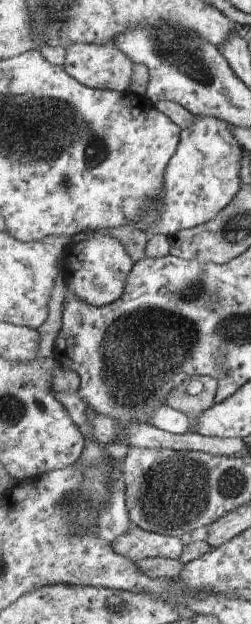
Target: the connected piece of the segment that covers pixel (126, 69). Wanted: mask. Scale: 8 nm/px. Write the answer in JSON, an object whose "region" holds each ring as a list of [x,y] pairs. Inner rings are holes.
{"region":[[[114,42],[107,44],[83,44],[71,45],[68,49],[43,45],[39,48],[42,57],[50,63],[65,66],[67,72],[80,83],[91,88],[111,89],[126,91],[133,84],[134,61],[125,54]]]}

